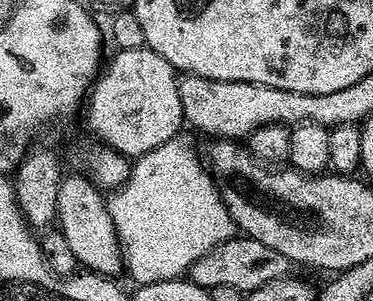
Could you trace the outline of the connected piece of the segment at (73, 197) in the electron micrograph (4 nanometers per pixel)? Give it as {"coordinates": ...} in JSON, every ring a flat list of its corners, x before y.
{"coordinates":[[67,173,58,186,56,208,57,225,64,240,68,240,68,248,72,248,72,256,79,267,95,274,107,276,121,275,124,270,124,251,122,241,118,238,116,224,112,224,112,216,107,199,102,198,103,191,89,177]]}

